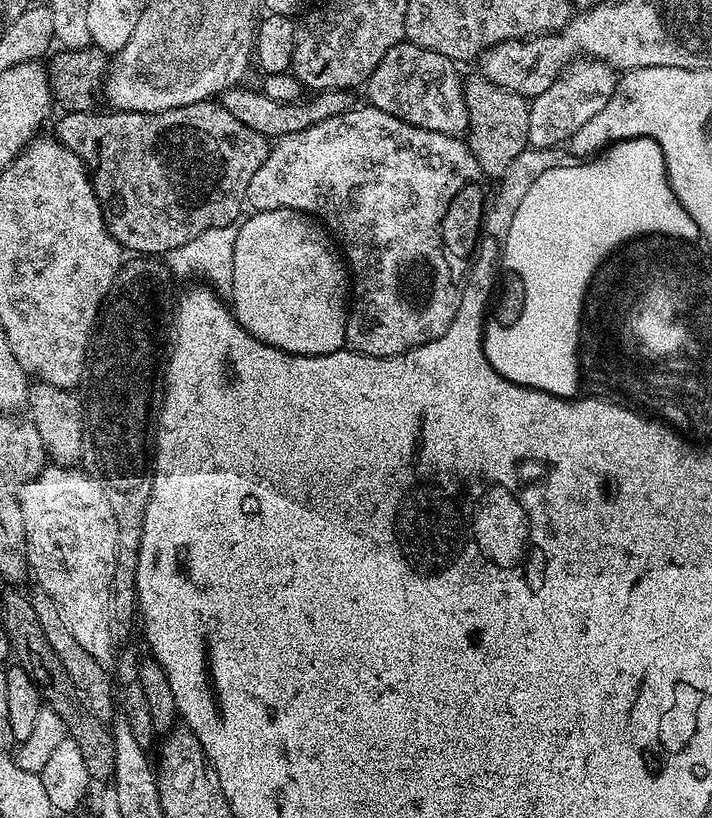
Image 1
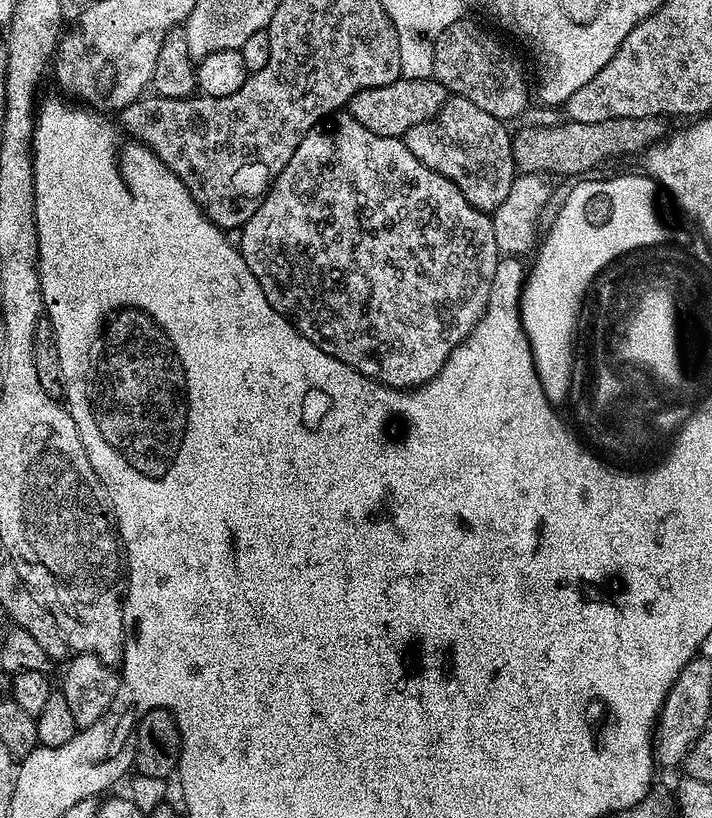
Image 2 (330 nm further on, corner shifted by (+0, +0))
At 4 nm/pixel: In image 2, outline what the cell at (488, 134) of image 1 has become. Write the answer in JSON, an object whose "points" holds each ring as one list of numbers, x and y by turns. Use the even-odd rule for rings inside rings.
{"points":[[647,116,646,118,610,118,606,122,590,122,589,124,574,124,571,122,557,122,555,124,549,124,547,126,536,126,531,130,532,132,516,132,512,138,512,153,514,154,514,162,516,163,517,169,521,173,525,172,539,172,541,174,553,174,552,172,557,172,557,177,563,178,570,175,578,175,584,170,590,170,591,167,598,167,603,165,606,161,612,160,615,156,628,156,624,158,632,158,635,152,641,152,641,154,647,153,651,149,653,144,660,143,661,140,665,139,666,131,664,132,665,121,659,116]]}

